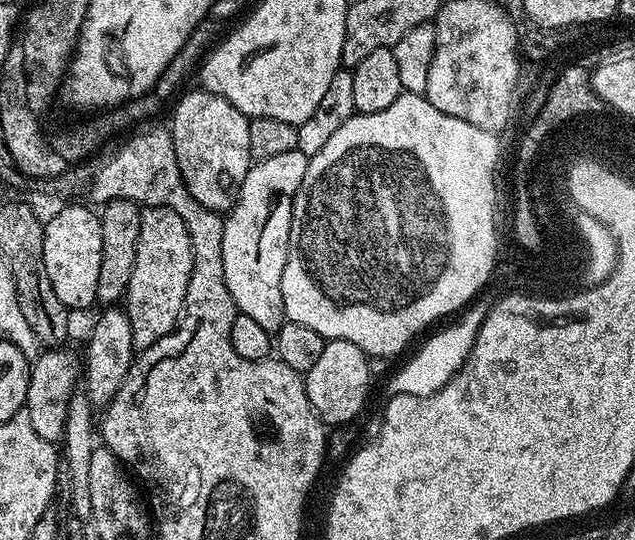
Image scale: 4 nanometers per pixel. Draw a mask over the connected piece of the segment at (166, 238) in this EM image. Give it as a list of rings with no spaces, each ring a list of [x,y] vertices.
[[[148,206],[141,213],[135,267],[124,297],[124,309],[132,324],[132,340],[138,352],[174,331],[186,309],[186,293],[192,276],[192,240],[182,217],[166,206]]]

